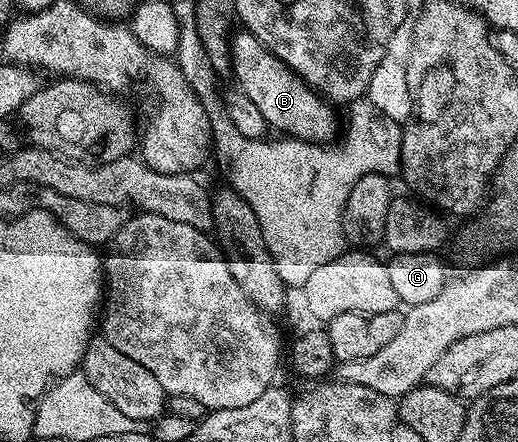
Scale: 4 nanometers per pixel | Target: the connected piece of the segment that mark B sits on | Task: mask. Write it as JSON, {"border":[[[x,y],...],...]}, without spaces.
{"border":[[[239,31],[231,36],[230,64],[232,77],[238,80],[237,88],[245,97],[252,99],[252,103],[256,103],[260,115],[264,115],[271,130],[279,129],[279,134],[307,141],[330,139],[326,137],[339,132],[340,121],[338,125],[337,119],[334,118],[335,106],[322,94],[311,89],[275,53],[268,51],[268,47],[264,47],[264,43],[256,39],[256,35]]]}

